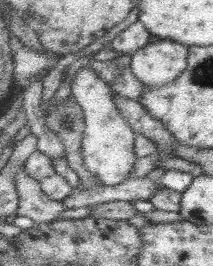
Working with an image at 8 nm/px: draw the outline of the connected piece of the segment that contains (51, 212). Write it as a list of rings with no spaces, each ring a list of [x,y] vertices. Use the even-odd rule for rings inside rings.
[[[22,169],[16,177],[20,194],[20,216],[28,216],[35,223],[52,224],[64,220],[62,214],[69,206],[65,201],[54,200],[48,196],[41,182],[27,169]]]

